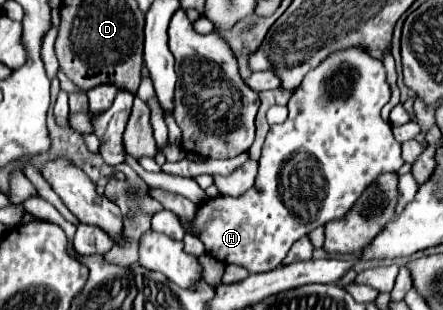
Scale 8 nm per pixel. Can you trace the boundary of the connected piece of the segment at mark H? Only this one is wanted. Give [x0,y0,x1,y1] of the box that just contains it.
[189,47,403,273]

